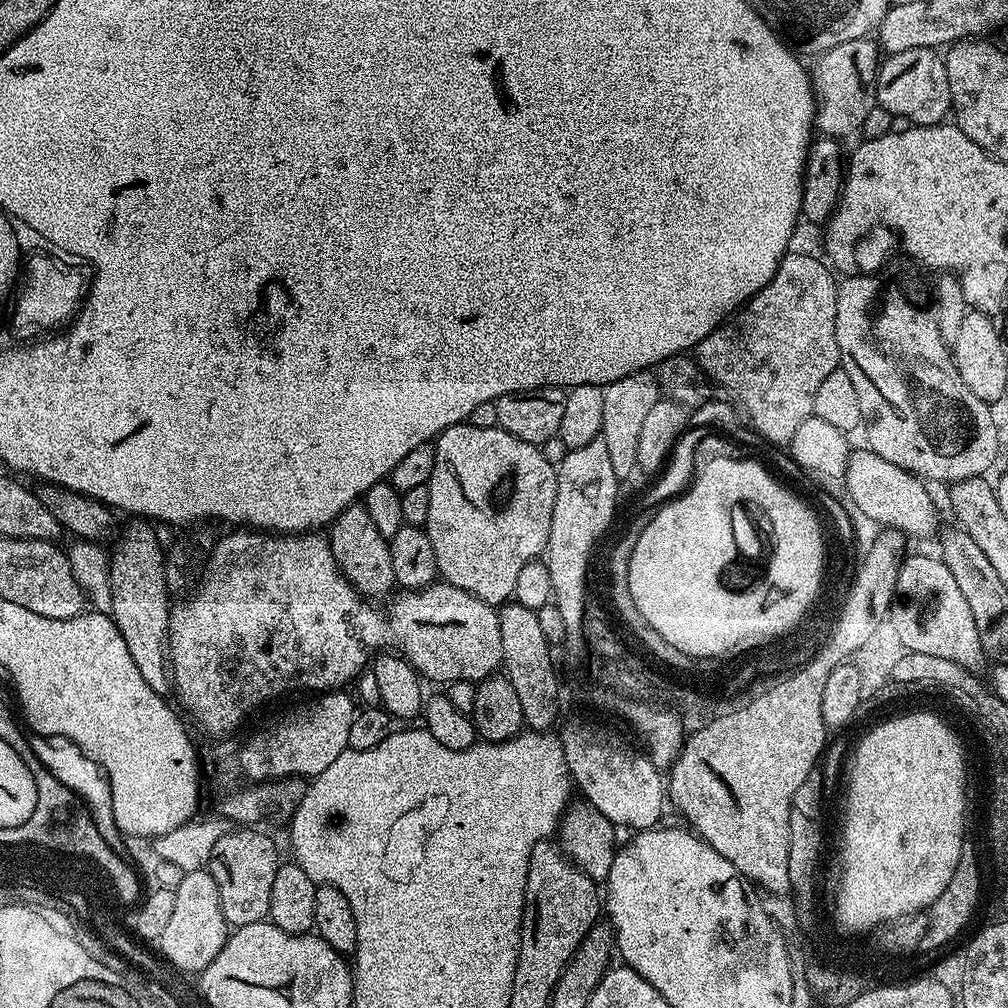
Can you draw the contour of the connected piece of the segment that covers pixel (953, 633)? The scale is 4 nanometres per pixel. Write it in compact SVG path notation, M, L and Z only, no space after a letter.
M909 555L905 559L897 580L895 603L890 613L890 628L895 636L902 638L902 646L908 652L946 658L956 662L958 666L971 670L979 669L979 664L986 660L986 653L970 605L962 595L958 582L954 582L954 574L950 574L943 561L935 555L933 557Z

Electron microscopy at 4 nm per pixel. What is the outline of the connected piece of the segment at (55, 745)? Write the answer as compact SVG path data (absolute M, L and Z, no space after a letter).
M39 734L33 735L30 743L32 753L39 758L42 767L50 774L54 774L54 778L58 778L58 782L62 782L70 791L75 792L82 801L88 813L92 815L94 826L98 826L98 834L102 834L106 846L110 846L110 850L123 853L126 837L123 832L118 830L118 826L114 822L114 802L110 782L102 769L74 744L57 742L55 739Z

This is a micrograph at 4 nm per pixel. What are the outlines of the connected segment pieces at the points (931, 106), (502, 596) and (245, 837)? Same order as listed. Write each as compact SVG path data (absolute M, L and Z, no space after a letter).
M931 48L906 50L902 54L888 56L879 65L876 80L876 103L893 118L900 116L912 126L928 128L939 124L949 115L952 106L950 78L946 74L944 56Z
M467 422L455 424L440 433L434 441L436 445L436 457L434 458L434 470L428 479L428 493L430 494L430 514L426 531L430 538L430 546L434 546L434 558L436 559L436 571L442 577L443 583L452 584L458 590L466 590L474 598L493 606L503 605L513 599L512 591L514 582L518 582L518 573L529 562L545 555L548 539L550 538L550 522L554 518L554 498L556 497L556 468L552 467L545 458L541 449L535 444L527 444L500 427L490 429L478 429Z
M239 827L236 832L220 838L212 848L206 868L217 886L222 914L233 929L269 919L270 889L274 887L276 869L282 863L272 839L269 833Z

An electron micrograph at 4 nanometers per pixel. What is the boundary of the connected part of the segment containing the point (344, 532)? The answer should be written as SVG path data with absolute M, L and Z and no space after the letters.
M363 503L352 504L330 525L330 543L340 574L360 593L361 597L384 596L391 588L397 587L394 566L390 566L388 540L378 534Z

